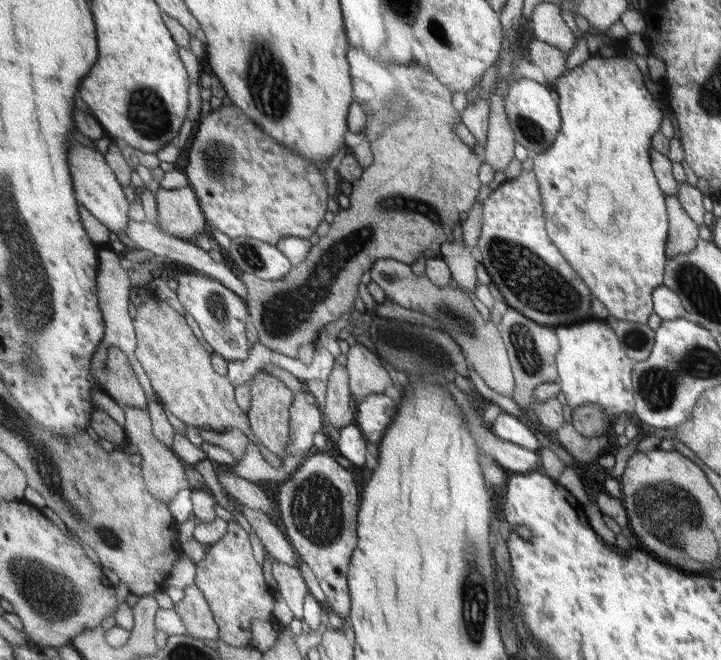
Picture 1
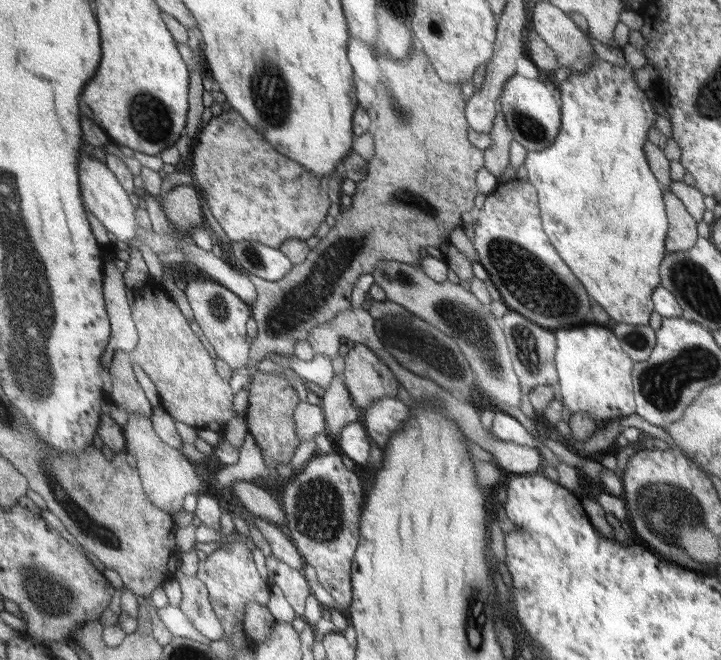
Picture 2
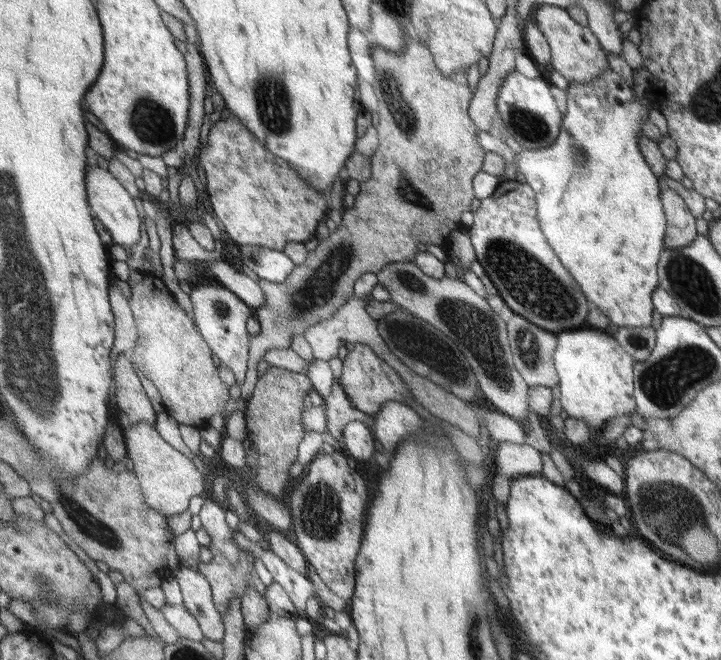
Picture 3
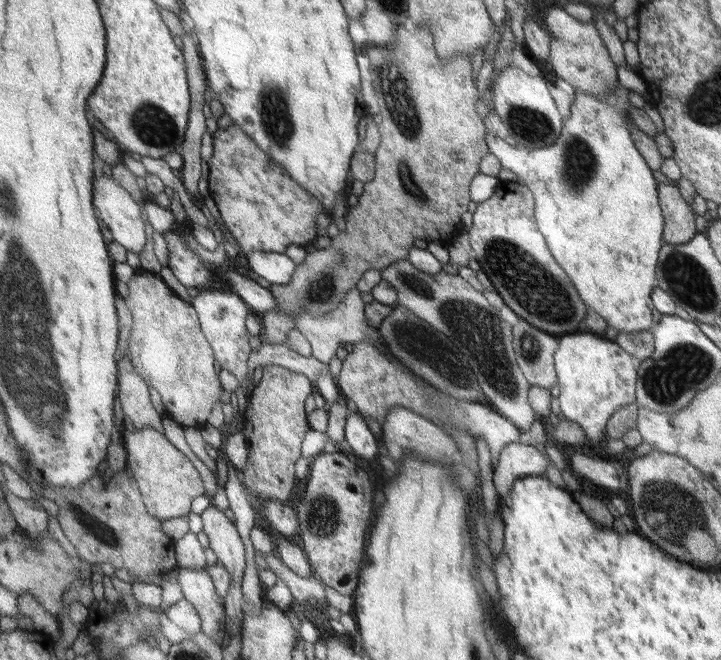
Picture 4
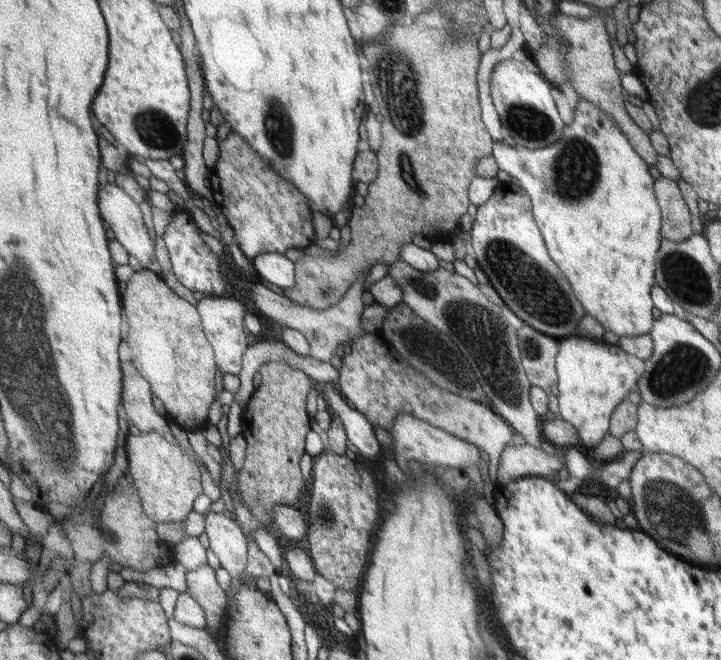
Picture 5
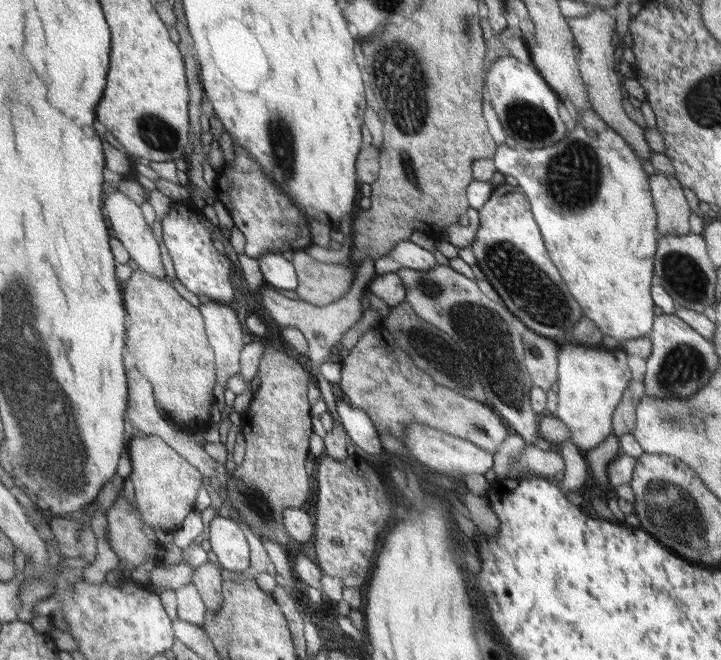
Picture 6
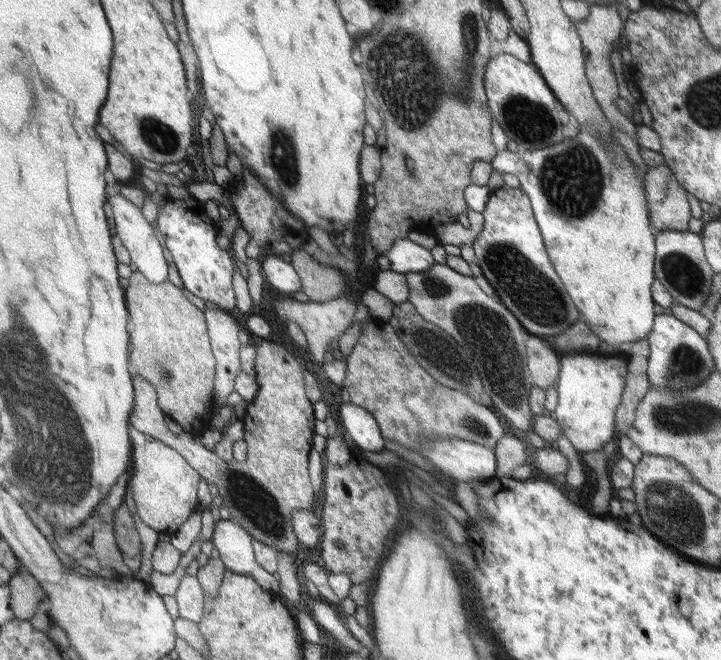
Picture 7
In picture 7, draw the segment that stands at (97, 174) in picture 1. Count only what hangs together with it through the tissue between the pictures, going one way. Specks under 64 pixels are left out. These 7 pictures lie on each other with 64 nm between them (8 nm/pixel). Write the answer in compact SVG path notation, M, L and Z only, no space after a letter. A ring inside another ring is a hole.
M122 195L111 196L111 198L107 198L107 201L111 206L116 235L129 252L130 262L135 265L136 271L151 284L161 284L161 282L167 281L167 264L163 258L163 248L153 233L154 223L147 223L141 215L140 207L135 206Z

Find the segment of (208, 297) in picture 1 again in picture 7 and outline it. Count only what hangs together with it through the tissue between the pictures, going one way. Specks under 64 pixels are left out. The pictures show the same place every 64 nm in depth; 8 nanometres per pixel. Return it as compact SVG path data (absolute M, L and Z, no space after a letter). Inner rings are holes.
M205 308L207 336L211 340L211 350L215 354L215 382L213 392L216 395L215 406L226 405L226 397L234 392L233 378L241 371L239 351L239 327L228 312L221 308Z

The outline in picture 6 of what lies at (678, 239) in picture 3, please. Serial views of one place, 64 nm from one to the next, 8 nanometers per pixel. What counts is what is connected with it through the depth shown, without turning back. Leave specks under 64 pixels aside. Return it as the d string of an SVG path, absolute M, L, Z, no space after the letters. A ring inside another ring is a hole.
M656 171L650 179L650 194L658 214L658 231L661 235L685 235L689 232L687 218L689 206L685 202L681 184L673 176Z

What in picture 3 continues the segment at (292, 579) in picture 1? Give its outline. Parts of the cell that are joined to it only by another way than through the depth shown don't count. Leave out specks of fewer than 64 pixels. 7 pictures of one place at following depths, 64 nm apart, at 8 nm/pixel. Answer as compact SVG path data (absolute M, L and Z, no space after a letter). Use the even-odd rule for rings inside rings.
M238 530L233 531L233 541L240 550L248 550L259 558L271 575L272 582L277 582L295 606L296 612L306 608L306 600L317 598L315 588L308 577L289 568L273 551L262 549L258 543L247 540Z

